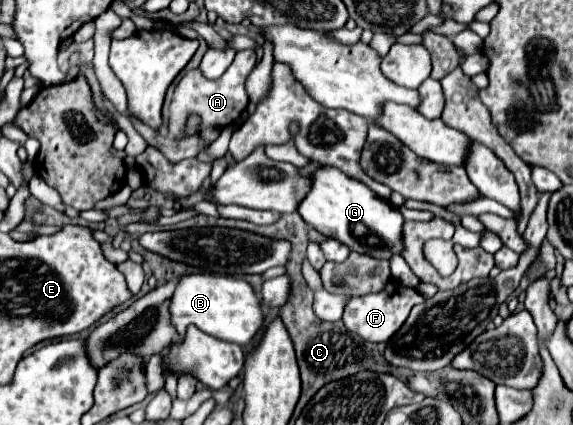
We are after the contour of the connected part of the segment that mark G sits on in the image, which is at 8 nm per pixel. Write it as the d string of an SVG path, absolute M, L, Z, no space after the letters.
M310 164L302 170L314 178L310 194L302 200L298 208L300 216L310 226L314 226L318 232L322 232L328 238L346 244L352 252L368 254L370 258L390 260L392 256L402 256L404 216L398 208L372 194L372 190L366 184L348 178L346 174L342 174L332 166Z

